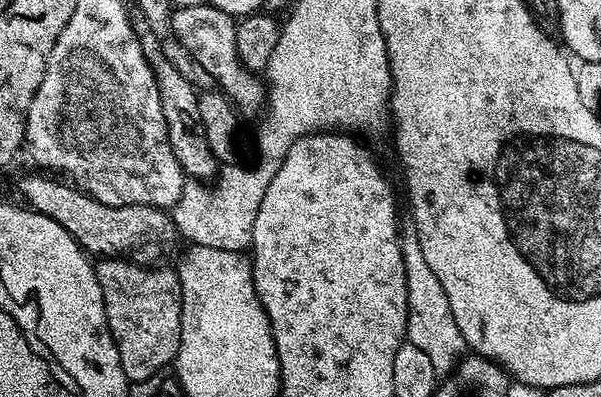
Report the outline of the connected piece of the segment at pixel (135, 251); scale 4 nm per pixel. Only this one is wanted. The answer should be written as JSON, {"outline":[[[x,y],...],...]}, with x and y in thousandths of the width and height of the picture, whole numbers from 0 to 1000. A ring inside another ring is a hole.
{"outline":[[[80,438],[43,443],[30,463],[30,484],[58,534],[100,559],[113,589],[136,625],[138,635],[156,650],[215,650],[225,660],[263,660],[290,625],[293,582],[285,537],[245,514],[221,514],[188,524],[155,504],[121,461]]]}

